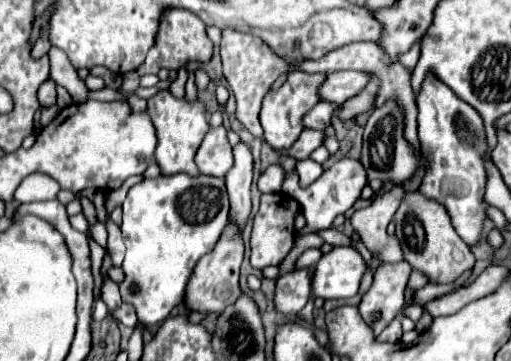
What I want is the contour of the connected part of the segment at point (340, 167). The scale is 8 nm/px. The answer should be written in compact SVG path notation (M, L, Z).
M342 158L334 166L324 170L322 176L314 180L308 188L300 188L296 172L286 172L284 182L282 182L282 192L288 192L292 198L300 202L300 206L304 208L304 218L306 218L306 228L300 230L300 234L310 234L316 230L330 228L336 216L344 214L346 210L354 206L354 202L360 198L360 192L366 184L368 184L368 176L366 176L362 162L354 158Z

